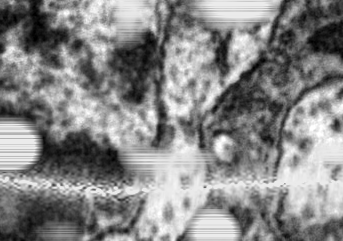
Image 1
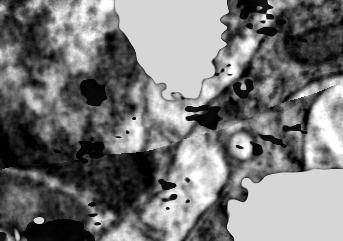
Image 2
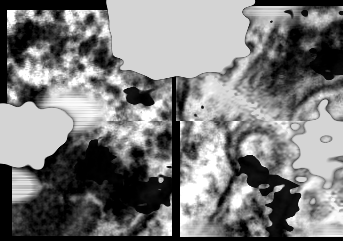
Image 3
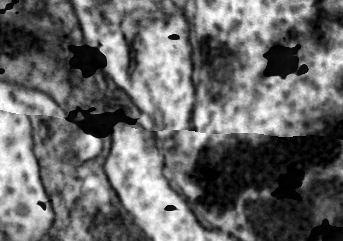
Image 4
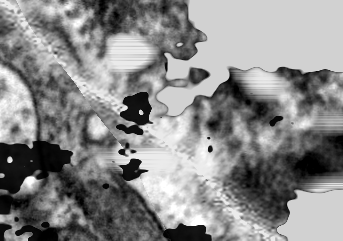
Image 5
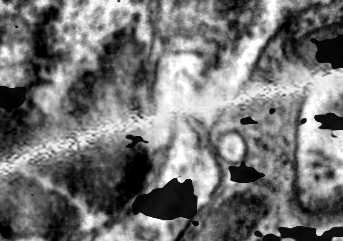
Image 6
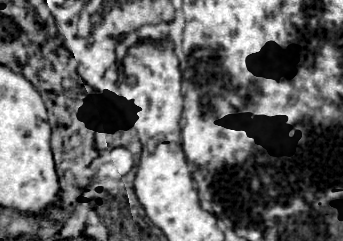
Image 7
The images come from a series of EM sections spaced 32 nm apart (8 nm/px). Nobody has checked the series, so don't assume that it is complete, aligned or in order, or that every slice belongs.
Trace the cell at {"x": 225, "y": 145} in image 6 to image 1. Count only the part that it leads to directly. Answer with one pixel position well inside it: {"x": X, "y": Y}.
{"x": 224, "y": 147}

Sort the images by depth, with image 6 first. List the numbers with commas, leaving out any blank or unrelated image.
6, 2, 5, 7, 1, 4, 3

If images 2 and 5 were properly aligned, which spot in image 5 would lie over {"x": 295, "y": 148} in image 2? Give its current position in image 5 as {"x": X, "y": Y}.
{"x": 46, "y": 130}

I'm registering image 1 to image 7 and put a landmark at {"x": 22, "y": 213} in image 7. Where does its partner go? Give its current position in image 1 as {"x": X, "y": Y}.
{"x": 322, "y": 227}

